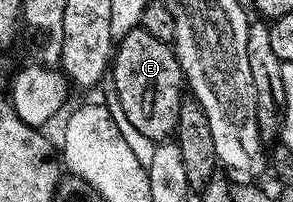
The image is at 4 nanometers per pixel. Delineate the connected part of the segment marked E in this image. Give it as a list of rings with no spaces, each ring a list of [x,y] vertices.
[[[140,27],[131,30],[116,42],[111,77],[112,73],[112,92],[117,93],[131,127],[156,143],[166,140],[176,130],[183,98],[181,65],[170,42],[155,39],[155,35]]]

